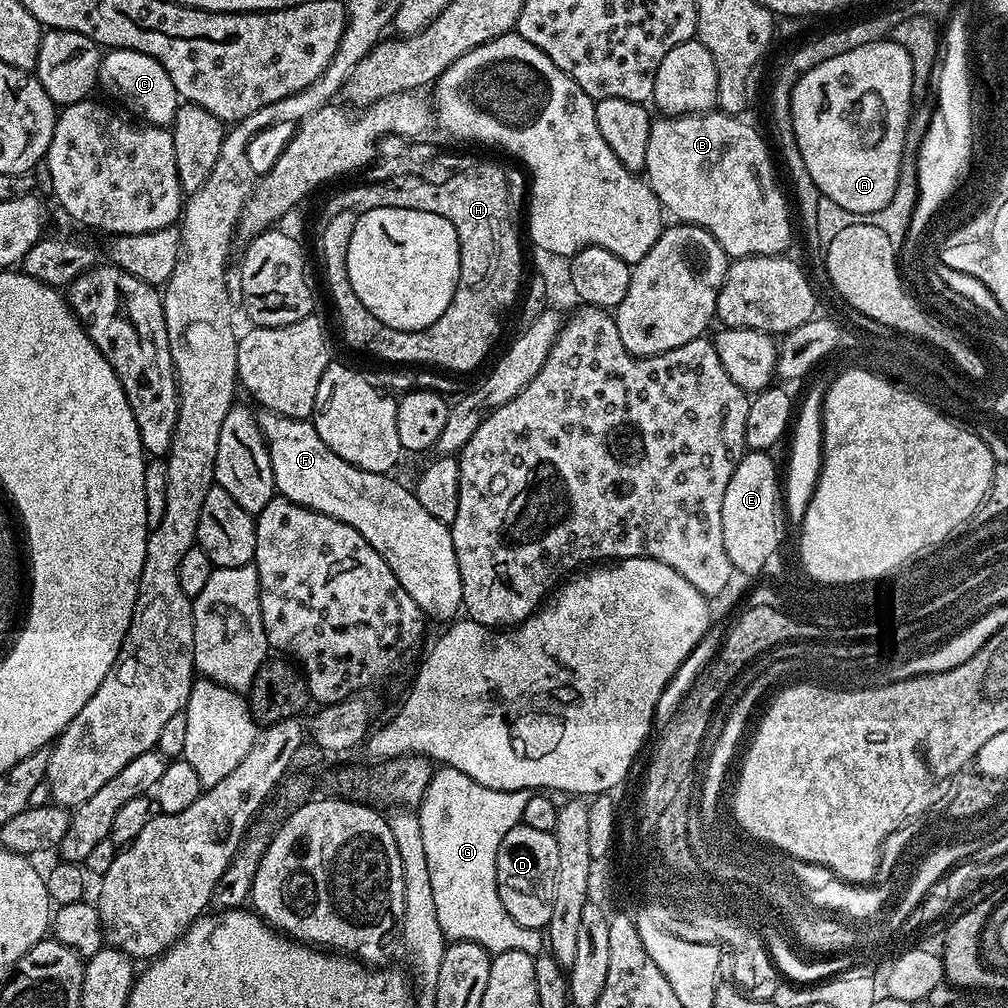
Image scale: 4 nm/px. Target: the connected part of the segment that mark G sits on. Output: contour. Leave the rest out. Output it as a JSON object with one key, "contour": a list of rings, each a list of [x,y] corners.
{"contour":[[[440,766],[433,771],[428,793],[418,805],[418,815],[422,843],[426,846],[426,862],[430,866],[430,886],[434,890],[434,902],[438,905],[438,926],[442,926],[445,941],[474,942],[489,954],[522,950],[522,954],[535,958],[545,951],[546,940],[541,929],[518,926],[518,922],[510,918],[506,906],[502,906],[502,898],[498,898],[496,881],[498,846],[502,846],[502,838],[506,838],[506,834],[523,821],[526,802],[530,802],[532,795],[527,788],[494,790],[490,786],[482,786],[482,782],[474,782],[474,778],[462,774],[462,770]]]}

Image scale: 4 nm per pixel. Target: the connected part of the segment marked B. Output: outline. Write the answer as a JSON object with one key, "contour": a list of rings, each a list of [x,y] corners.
{"contour":[[[719,110],[686,116],[661,115],[653,119],[643,175],[658,198],[661,209],[669,217],[685,224],[702,226],[714,234],[718,246],[722,246],[729,258],[778,256],[789,251],[788,243],[792,240],[788,204],[776,185],[776,176],[772,173],[772,156],[763,138],[740,119],[744,118]]]}

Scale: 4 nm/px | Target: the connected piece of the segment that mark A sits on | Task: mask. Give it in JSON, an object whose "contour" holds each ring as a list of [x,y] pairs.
{"contour":[[[890,38],[868,41],[854,50],[819,62],[798,78],[790,98],[794,138],[806,170],[823,199],[833,200],[838,206],[858,215],[882,210],[891,202],[898,186],[900,168],[906,164],[904,147],[909,143],[906,132],[914,107],[913,82],[910,54]]]}

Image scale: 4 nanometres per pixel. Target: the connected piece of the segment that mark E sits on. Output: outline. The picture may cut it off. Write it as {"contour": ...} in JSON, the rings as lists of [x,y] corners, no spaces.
{"contour":[[[745,451],[738,462],[726,494],[722,498],[722,542],[726,542],[726,554],[733,569],[744,576],[763,573],[771,555],[780,549],[782,531],[778,528],[775,516],[778,501],[778,471],[768,452]]]}

